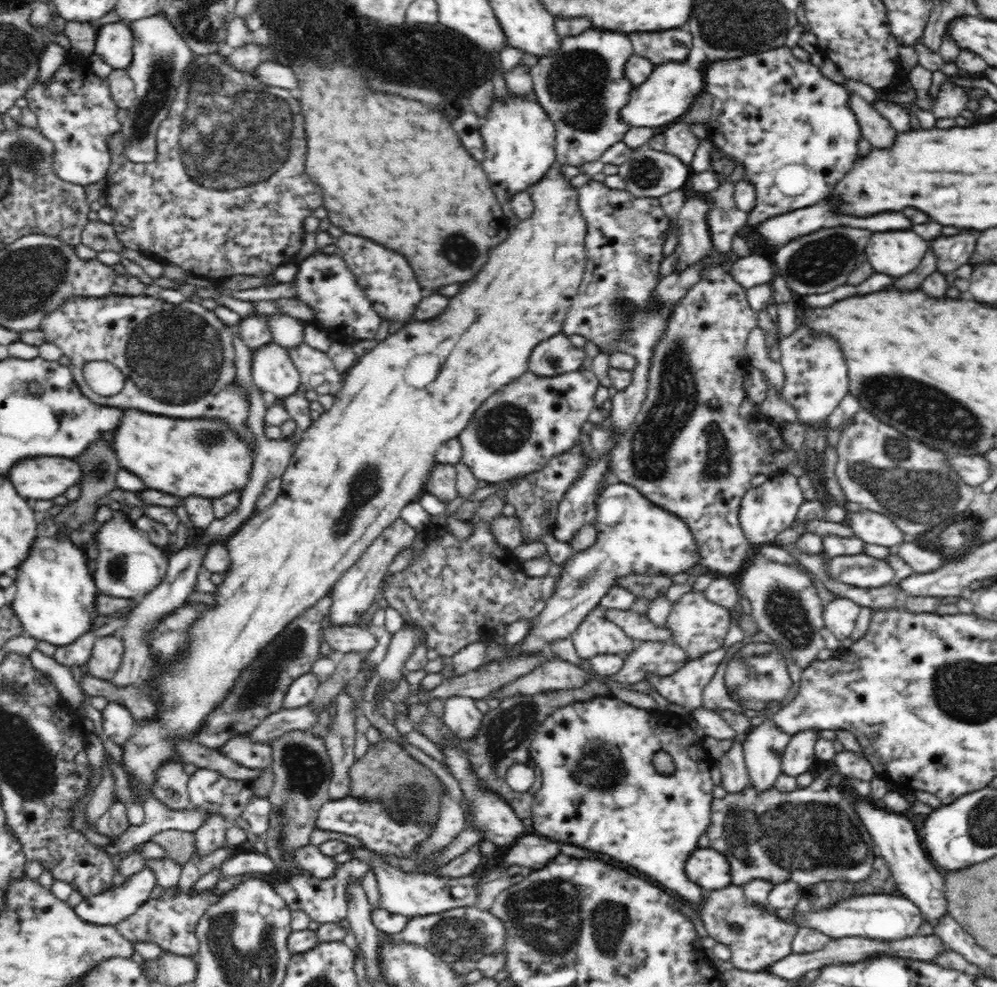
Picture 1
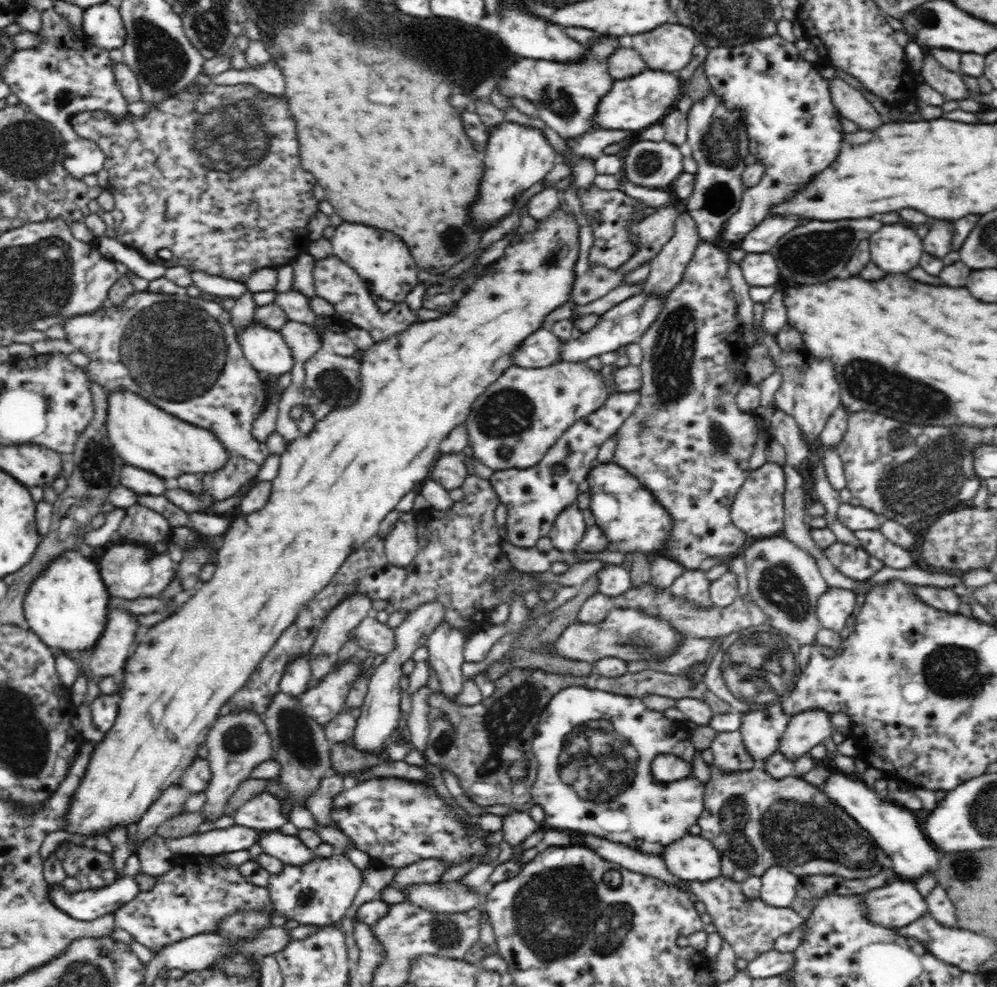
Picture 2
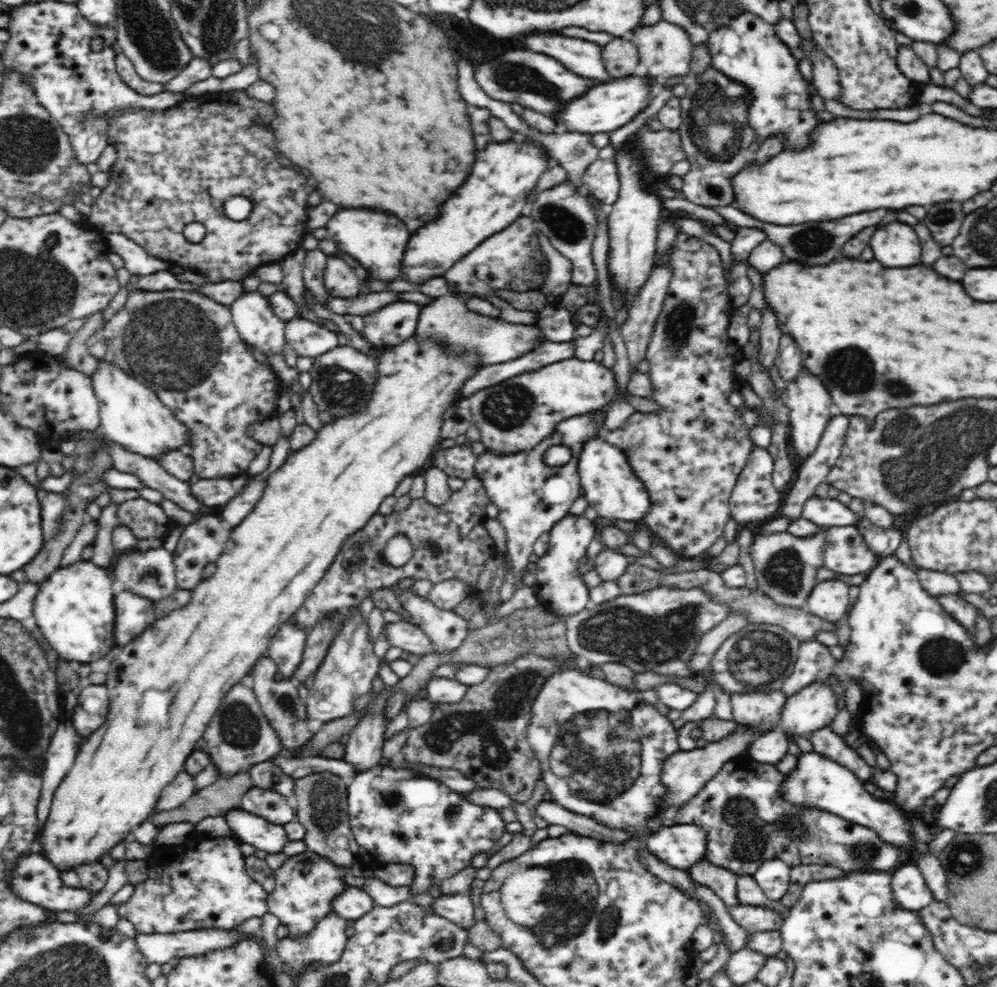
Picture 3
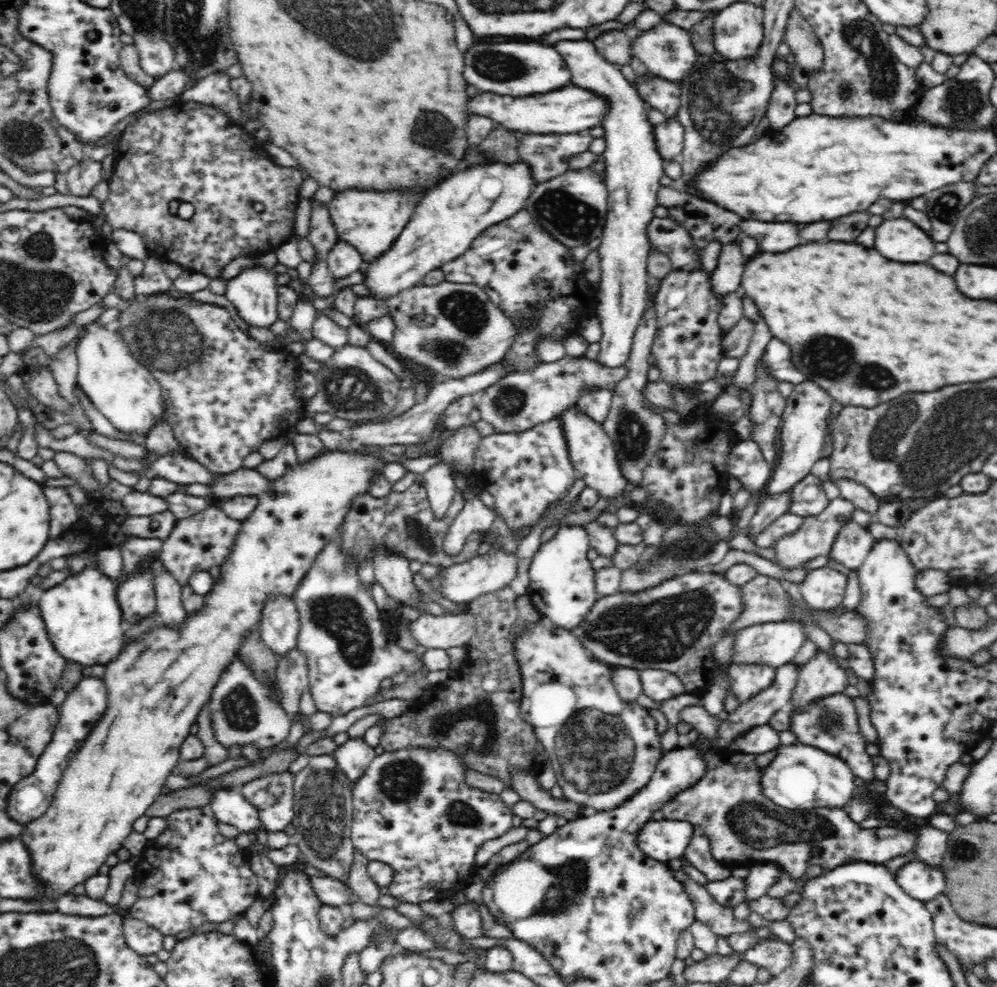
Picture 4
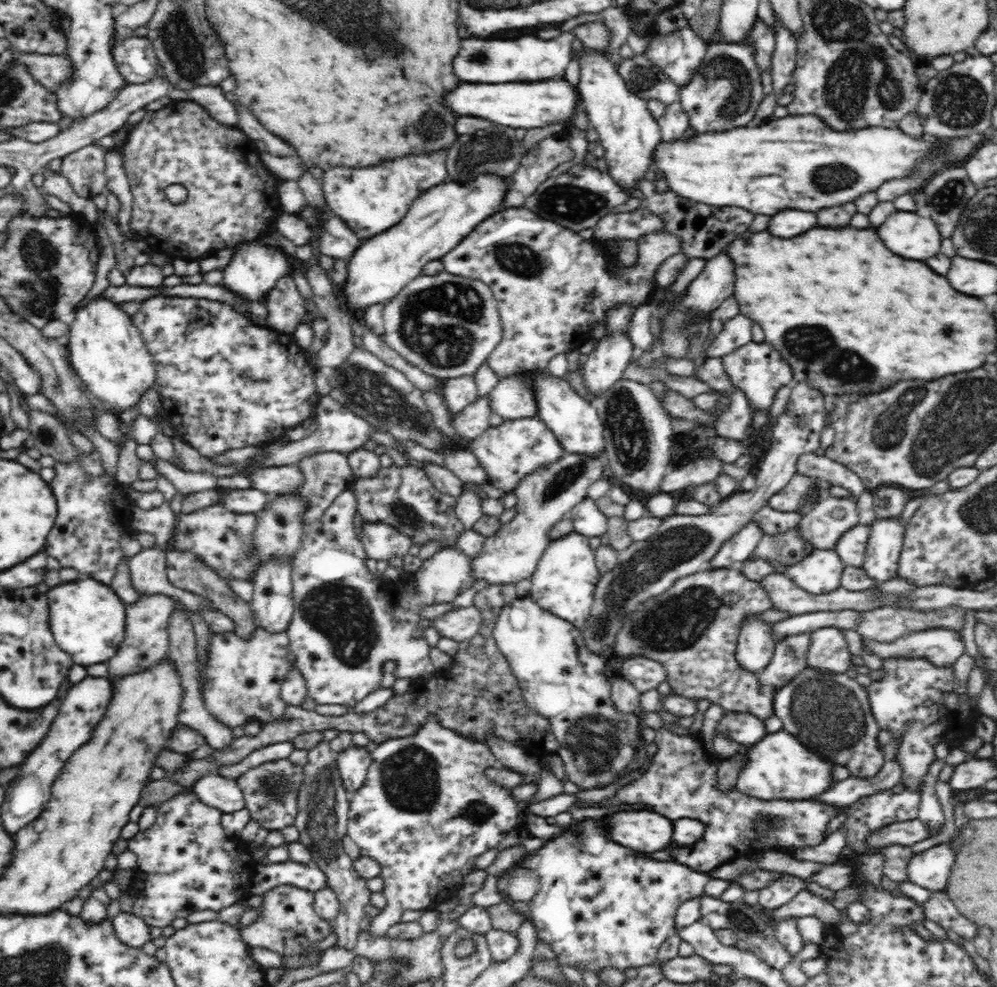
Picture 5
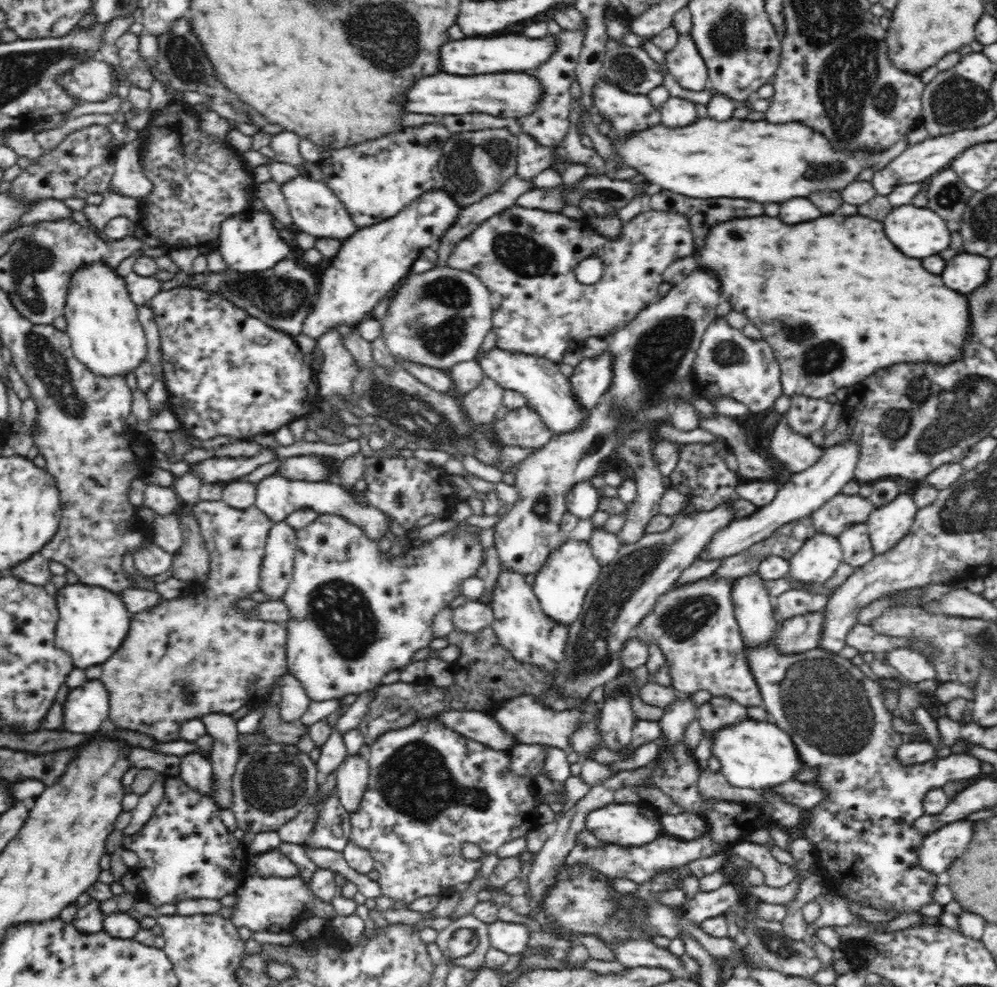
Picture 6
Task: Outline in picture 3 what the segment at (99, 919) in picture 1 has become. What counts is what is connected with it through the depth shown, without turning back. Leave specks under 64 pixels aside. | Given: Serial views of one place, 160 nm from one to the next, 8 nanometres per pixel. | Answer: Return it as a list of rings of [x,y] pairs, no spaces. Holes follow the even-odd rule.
[[[32,852],[32,854],[24,854],[16,860],[16,866],[8,876],[8,883],[10,883],[10,889],[18,897],[45,909],[47,908],[47,910],[76,913],[78,910],[86,908],[90,904],[90,898],[93,894],[86,889],[66,886],[60,879],[60,873],[60,870],[52,864],[52,861],[46,859],[44,855]]]

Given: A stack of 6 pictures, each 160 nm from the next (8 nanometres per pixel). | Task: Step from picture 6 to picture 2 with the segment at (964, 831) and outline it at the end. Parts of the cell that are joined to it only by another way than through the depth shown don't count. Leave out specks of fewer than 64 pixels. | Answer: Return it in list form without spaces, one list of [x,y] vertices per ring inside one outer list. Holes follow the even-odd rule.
[[[900,877],[863,893],[863,906],[869,922],[896,929],[927,913],[927,900],[916,889],[914,881]]]

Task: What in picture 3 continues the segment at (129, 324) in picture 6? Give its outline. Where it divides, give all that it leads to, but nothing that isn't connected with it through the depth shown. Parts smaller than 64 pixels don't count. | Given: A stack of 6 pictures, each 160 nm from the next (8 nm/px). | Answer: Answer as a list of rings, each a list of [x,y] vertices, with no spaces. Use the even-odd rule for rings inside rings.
[[[104,357],[98,359],[98,364],[98,370],[90,381],[99,402],[99,429],[103,435],[122,445],[128,452],[156,461],[170,450],[187,449],[190,431],[162,404],[153,390],[131,375],[128,369],[118,368],[114,362],[106,361]]]

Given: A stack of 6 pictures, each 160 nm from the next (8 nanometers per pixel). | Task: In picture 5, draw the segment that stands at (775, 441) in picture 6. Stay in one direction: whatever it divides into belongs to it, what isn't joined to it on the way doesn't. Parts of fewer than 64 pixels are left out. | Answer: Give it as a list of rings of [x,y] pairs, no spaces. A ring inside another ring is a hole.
[[[806,452],[798,458],[796,473],[825,480],[832,486],[845,488],[852,493],[852,497],[860,497],[867,491],[862,479],[857,474],[843,464],[834,462],[830,457],[816,455],[815,452]]]

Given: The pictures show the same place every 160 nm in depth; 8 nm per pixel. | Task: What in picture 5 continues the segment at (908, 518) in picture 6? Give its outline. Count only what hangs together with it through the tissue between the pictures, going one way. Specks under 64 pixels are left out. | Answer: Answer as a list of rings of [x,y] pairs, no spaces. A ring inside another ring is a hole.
[[[900,517],[892,519],[878,519],[870,527],[870,539],[867,543],[864,571],[868,577],[876,582],[895,579],[899,566],[900,554],[903,550],[903,538],[906,523]]]

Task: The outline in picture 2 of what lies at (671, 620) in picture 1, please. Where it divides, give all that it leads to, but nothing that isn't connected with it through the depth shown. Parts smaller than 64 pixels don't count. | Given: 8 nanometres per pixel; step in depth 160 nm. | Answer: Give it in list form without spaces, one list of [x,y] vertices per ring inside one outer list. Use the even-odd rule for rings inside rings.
[[[685,570],[684,574],[674,580],[668,587],[668,591],[674,597],[696,606],[710,608],[713,602],[710,598],[709,586],[711,581],[706,579],[705,572],[697,570]]]

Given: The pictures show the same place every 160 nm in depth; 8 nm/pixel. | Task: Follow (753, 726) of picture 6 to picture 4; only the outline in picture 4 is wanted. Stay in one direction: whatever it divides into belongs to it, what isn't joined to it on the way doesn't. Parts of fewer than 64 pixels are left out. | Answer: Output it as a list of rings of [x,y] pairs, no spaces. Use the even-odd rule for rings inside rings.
[[[806,744],[778,746],[774,760],[764,767],[762,793],[775,805],[787,810],[816,808],[846,808],[854,796],[857,786],[855,775],[841,758],[828,754],[824,749]]]

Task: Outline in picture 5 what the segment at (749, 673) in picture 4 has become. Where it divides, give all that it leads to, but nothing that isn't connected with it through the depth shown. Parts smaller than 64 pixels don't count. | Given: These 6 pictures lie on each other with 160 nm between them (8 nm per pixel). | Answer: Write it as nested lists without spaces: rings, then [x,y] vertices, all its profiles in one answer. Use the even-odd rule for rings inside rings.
[[[759,613],[744,616],[740,624],[735,657],[744,670],[758,674],[770,664],[777,642],[774,641],[772,624],[758,621],[754,616],[759,616]]]

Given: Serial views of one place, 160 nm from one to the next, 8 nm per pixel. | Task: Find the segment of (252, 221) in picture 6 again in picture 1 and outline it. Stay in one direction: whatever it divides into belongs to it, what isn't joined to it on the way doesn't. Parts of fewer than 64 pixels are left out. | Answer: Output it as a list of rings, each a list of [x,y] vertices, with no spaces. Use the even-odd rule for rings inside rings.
[[[274,341],[252,352],[251,369],[253,384],[269,397],[289,401],[301,384],[288,350]]]

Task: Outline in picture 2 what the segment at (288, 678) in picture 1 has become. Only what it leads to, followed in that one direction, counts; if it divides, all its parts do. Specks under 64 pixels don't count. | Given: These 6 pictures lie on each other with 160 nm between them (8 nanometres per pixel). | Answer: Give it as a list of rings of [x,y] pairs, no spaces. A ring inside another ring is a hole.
[[[468,475],[462,484],[464,498],[456,502],[450,509],[435,510],[428,508],[418,513],[417,538],[419,550],[414,561],[406,567],[393,566],[385,556],[385,540],[376,534],[361,548],[346,558],[338,573],[330,579],[310,602],[307,602],[296,616],[296,621],[278,638],[269,653],[259,662],[249,681],[225,703],[223,711],[240,712],[253,710],[263,716],[279,690],[280,678],[286,664],[298,656],[310,655],[310,648],[316,643],[318,630],[328,613],[342,600],[352,593],[366,593],[372,600],[386,600],[395,610],[414,612],[420,604],[437,600],[444,607],[444,623],[454,629],[460,629],[471,635],[474,622],[482,615],[489,615],[492,610],[512,600],[511,590],[538,593],[547,582],[535,580],[530,573],[524,578],[510,582],[506,588],[494,595],[494,579],[499,572],[512,570],[502,551],[500,527],[496,523],[495,510],[500,503],[490,480],[477,475]]]

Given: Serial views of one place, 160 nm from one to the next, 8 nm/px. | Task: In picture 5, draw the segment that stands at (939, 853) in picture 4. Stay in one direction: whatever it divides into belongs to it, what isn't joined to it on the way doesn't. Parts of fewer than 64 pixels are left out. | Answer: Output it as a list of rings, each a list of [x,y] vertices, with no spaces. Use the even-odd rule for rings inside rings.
[[[935,758],[930,764],[927,778],[924,778],[922,788],[920,788],[921,803],[918,818],[928,828],[938,828],[944,824],[944,813],[942,813],[942,806],[935,791],[936,781],[944,766],[944,759]]]

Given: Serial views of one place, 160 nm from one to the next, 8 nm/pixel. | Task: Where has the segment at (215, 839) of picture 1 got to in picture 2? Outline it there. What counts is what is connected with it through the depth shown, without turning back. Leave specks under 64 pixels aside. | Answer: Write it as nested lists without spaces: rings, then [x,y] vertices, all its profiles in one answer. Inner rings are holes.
[[[240,710],[240,712],[223,711],[215,720],[215,725],[209,730],[205,742],[208,748],[207,761],[212,772],[212,779],[206,793],[206,802],[201,808],[204,820],[218,820],[224,816],[224,808],[230,796],[238,789],[242,781],[246,781],[252,770],[272,759],[273,742],[262,716],[253,710]]]

